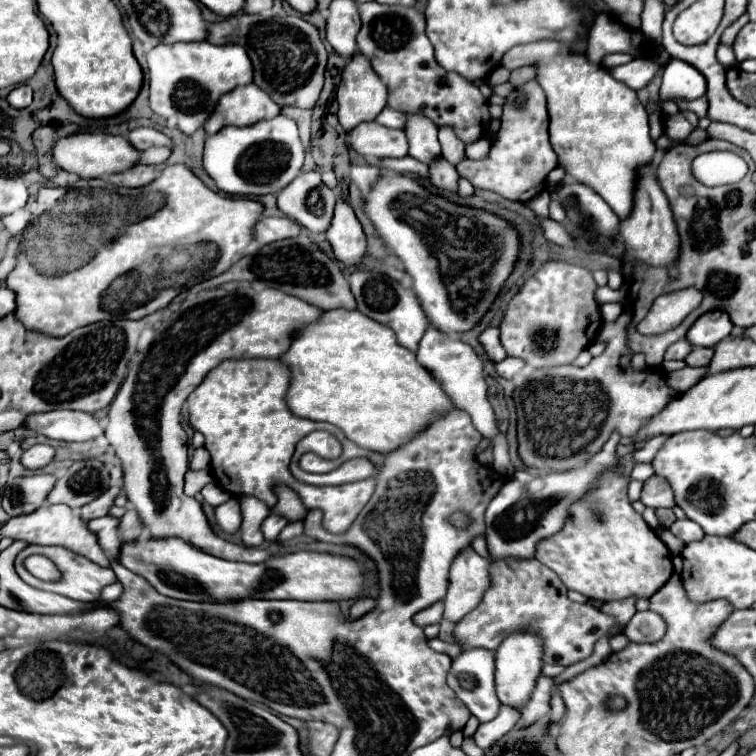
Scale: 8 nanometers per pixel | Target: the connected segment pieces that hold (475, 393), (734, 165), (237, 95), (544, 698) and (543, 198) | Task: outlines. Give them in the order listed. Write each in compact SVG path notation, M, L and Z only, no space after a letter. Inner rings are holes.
M432 327L426 329L424 337L420 339L416 357L420 361L420 365L424 365L426 369L432 371L432 375L442 383L444 391L448 393L448 397L454 401L454 405L462 411L468 411L472 417L474 427L486 438L492 439L493 462L492 468L502 475L512 475L515 467L512 464L508 451L508 443L506 435L499 432L496 427L496 417L494 411L486 399L486 381L484 381L484 363L482 359L474 353L474 349L450 335L444 335Z
M710 151L692 161L692 175L708 187L738 183L746 173L746 161L732 151Z
M248 83L232 89L232 93L224 93L212 111L212 117L204 123L204 131L208 135L218 133L224 125L252 125L266 117L276 117L280 107L260 89L256 83Z
M540 675L540 683L534 689L534 695L530 697L530 703L524 707L524 723L522 727L530 727L536 721L544 719L550 711L550 697L552 697L552 687L554 687L554 679Z
M542 191L540 195L536 195L528 207L536 213L536 215L542 215L542 217L548 217L548 203L550 203L550 195L546 191Z

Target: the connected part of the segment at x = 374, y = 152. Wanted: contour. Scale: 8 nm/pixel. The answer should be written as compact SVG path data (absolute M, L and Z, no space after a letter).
M370 121L356 125L356 129L346 135L350 147L366 159L408 155L408 141L402 129L388 129L376 121Z

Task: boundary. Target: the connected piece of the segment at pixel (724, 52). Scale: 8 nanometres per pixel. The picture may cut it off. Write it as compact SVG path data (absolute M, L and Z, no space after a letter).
M724 43L718 45L716 57L718 57L718 61L720 61L726 69L732 69L732 67L738 65L738 63L736 63L736 57L734 57L734 53L732 53L732 47L728 47L728 45L724 45Z

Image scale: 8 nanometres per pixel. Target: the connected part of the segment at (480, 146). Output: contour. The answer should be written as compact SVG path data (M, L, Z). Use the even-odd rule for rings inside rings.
M482 135L474 143L466 145L466 157L470 157L470 159L482 159L482 157L488 155L488 149L490 149L490 139L486 135Z

